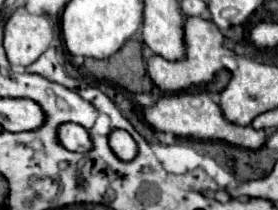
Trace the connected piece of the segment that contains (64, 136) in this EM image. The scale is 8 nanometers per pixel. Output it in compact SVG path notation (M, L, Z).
M62 123L56 131L58 135L58 143L68 149L68 151L78 151L78 153L86 153L88 149L92 149L92 143L88 141L88 133L84 127L76 125L76 123Z

